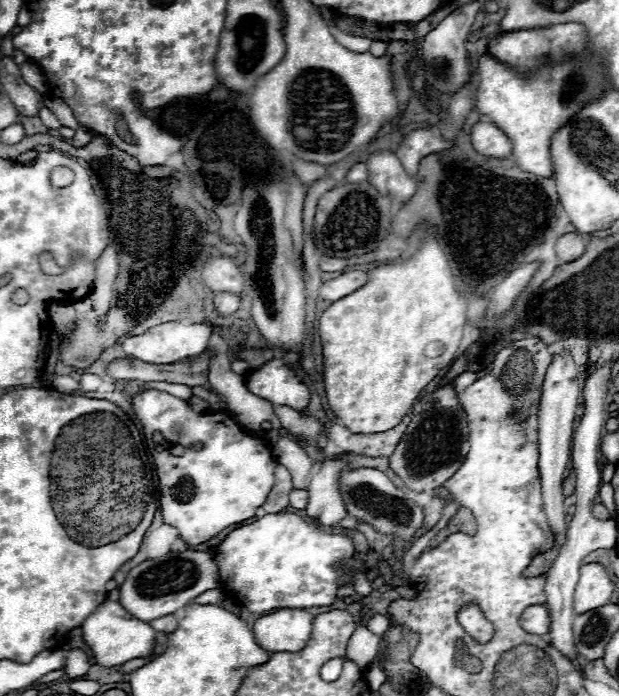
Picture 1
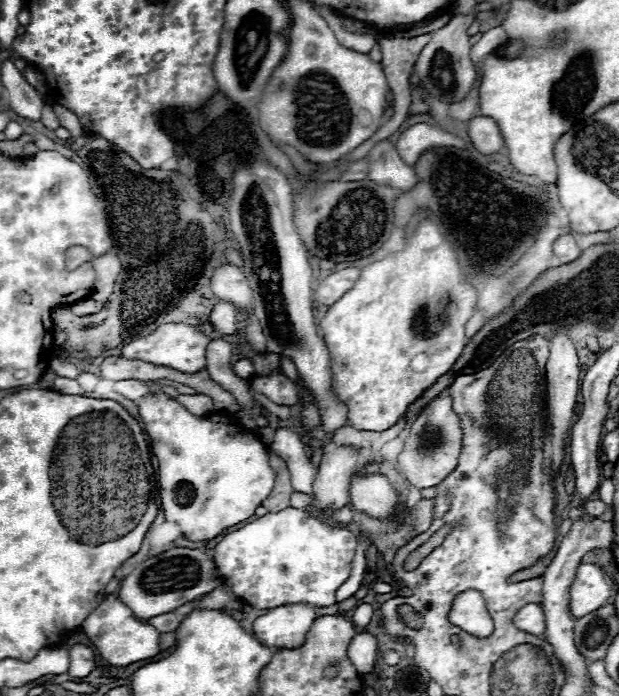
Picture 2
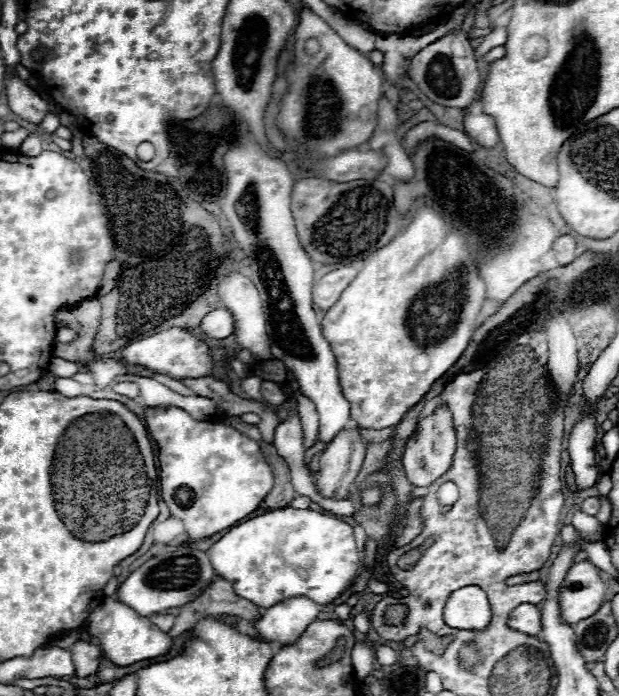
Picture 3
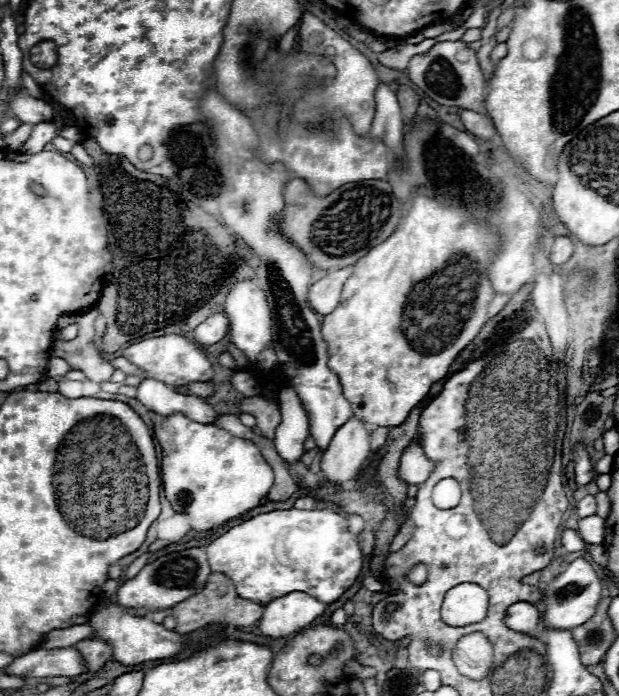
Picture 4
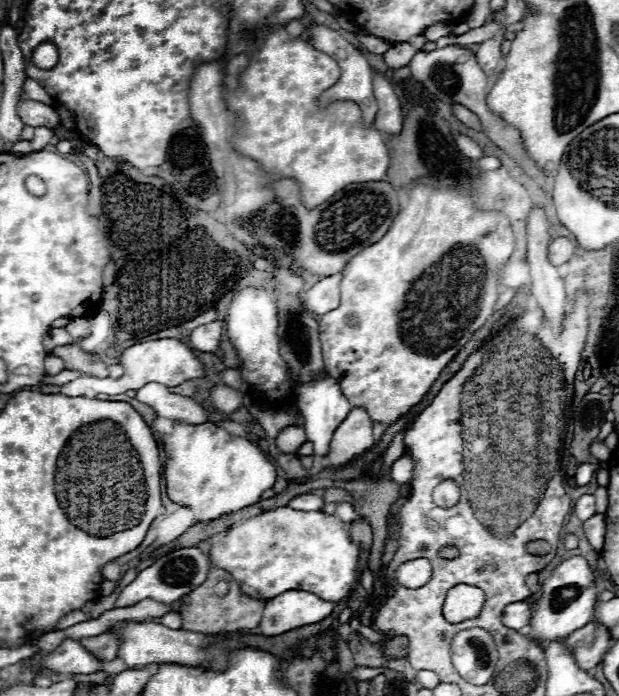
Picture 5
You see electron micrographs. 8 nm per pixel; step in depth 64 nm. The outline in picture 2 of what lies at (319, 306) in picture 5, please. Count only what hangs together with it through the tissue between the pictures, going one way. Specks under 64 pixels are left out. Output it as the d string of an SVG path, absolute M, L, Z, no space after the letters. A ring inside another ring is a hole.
M358 268L338 270L316 284L314 300L324 306L332 306L338 298L342 298L342 294L346 294L346 290L350 290L350 286L354 286L354 282L358 282L358 278L360 278Z

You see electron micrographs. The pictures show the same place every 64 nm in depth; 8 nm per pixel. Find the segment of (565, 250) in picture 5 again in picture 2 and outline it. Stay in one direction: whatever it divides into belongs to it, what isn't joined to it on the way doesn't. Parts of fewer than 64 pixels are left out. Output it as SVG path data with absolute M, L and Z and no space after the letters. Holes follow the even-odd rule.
M564 234L564 236L560 236L560 238L554 242L554 254L560 258L562 264L574 262L574 260L580 256L580 252L582 252L582 250L578 248L574 234Z

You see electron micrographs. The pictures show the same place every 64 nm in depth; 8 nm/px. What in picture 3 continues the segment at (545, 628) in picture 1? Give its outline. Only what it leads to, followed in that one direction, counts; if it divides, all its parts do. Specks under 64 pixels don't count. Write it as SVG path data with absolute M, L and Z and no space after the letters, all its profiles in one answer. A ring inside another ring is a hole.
M520 604L508 620L510 628L520 630L524 634L536 636L538 630L542 628L542 618L540 618L540 608L536 604Z

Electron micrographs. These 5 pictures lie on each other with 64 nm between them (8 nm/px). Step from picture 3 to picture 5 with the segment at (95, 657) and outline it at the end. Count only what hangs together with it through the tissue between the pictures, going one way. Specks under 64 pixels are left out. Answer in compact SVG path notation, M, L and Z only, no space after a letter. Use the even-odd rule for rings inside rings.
M110 632L100 634L100 636L92 636L92 638L82 638L80 642L82 642L82 646L86 646L86 650L90 650L90 654L94 654L102 664L112 662L112 660L116 658L118 638L112 636Z

